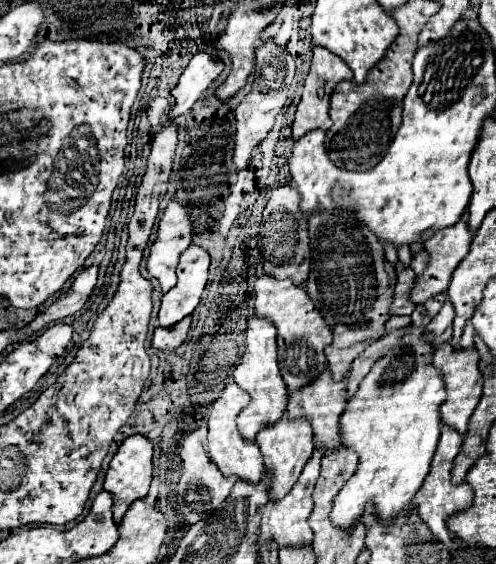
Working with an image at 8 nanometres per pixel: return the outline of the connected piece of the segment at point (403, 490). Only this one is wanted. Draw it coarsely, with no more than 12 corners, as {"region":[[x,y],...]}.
{"region":[[412,325],[340,417],[360,457],[342,529],[410,507],[440,439],[442,371]]}

